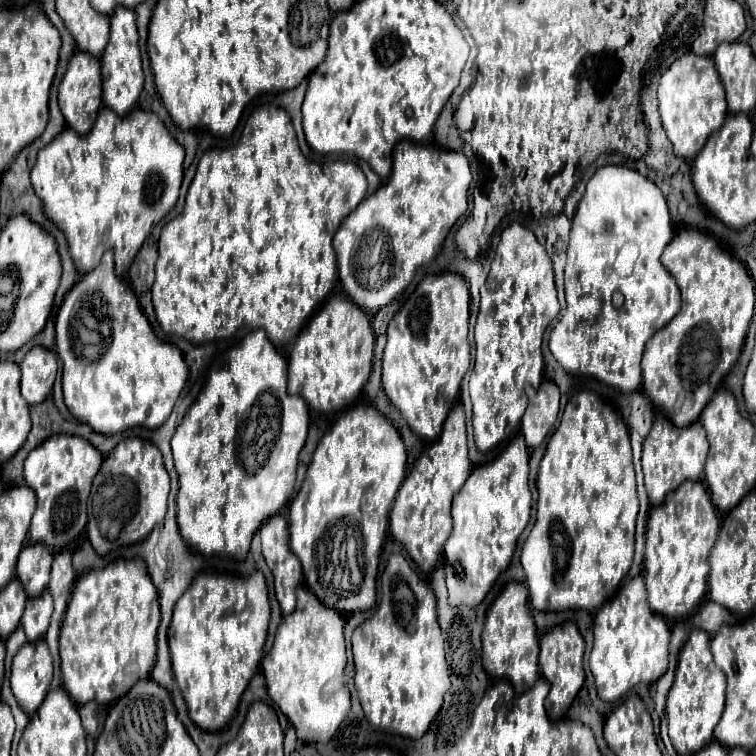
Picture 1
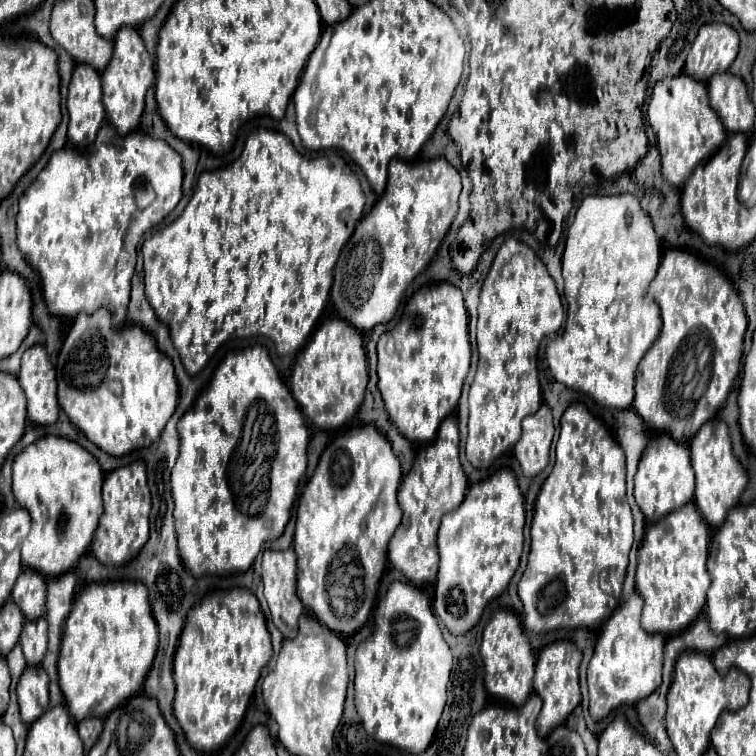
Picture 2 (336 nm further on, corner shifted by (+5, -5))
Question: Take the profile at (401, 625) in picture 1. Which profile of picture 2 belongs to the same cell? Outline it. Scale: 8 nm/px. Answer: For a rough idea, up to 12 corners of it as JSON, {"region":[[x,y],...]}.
{"region":[[394,581],[356,651],[366,733],[430,745],[452,653],[430,599]]}

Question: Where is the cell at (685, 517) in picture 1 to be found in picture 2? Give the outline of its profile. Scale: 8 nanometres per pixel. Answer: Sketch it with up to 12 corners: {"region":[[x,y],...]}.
{"region":[[686,503],[646,529],[642,627],[674,635],[710,587],[709,528]]}

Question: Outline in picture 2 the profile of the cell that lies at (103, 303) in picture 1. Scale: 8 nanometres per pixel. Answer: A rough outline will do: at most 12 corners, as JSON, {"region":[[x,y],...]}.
{"region":[[110,313],[72,323],[58,403],[96,447],[150,445],[178,405],[172,361]]}

